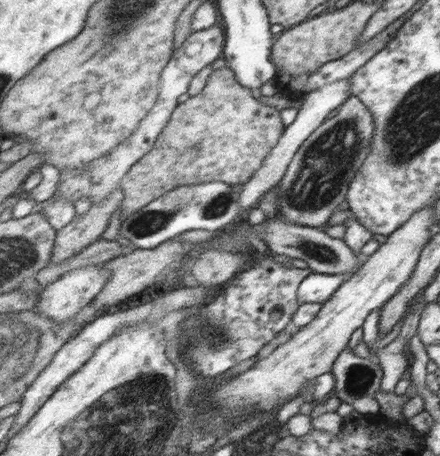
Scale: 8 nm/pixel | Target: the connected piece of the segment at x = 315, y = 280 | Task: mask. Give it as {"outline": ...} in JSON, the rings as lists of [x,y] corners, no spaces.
{"outline":[[[313,271],[300,284],[298,299],[301,303],[325,304],[339,290],[347,276],[342,274],[321,274]]]}

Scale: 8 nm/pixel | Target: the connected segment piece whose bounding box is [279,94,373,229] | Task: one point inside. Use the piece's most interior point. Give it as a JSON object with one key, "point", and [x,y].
{"point":[316,184]}

